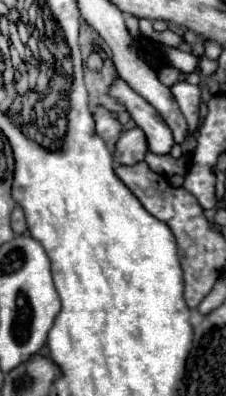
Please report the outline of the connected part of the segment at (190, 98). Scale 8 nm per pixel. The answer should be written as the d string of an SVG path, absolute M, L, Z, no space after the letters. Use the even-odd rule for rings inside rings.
M181 81L181 83L173 85L171 91L173 91L173 97L175 97L181 113L185 115L185 119L189 123L189 131L195 133L195 129L199 125L199 105L201 105L199 87L191 85L187 81Z

